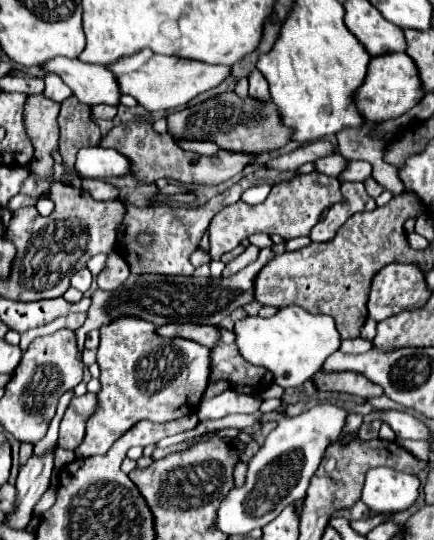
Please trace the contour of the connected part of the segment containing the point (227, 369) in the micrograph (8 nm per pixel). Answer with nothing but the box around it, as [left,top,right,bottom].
[210,328,272,394]

